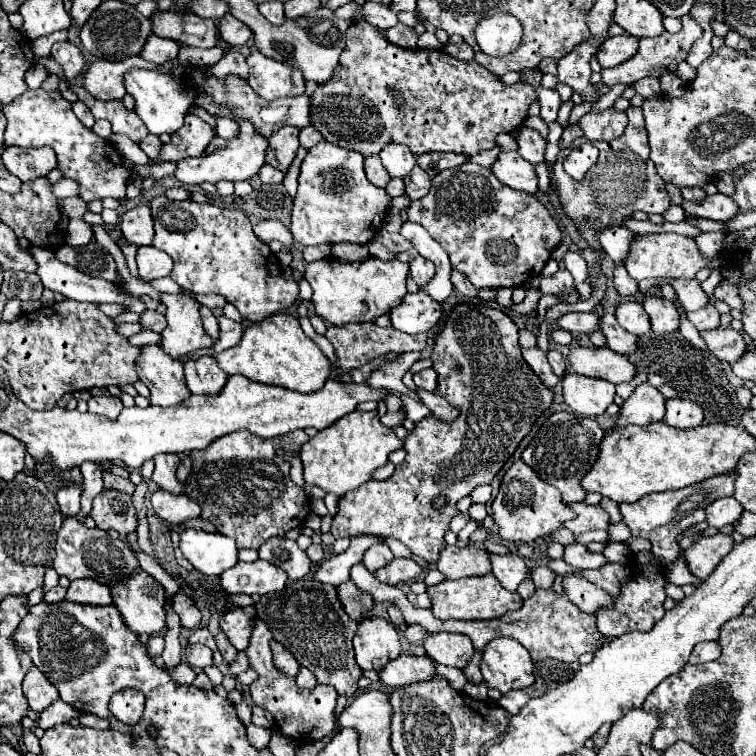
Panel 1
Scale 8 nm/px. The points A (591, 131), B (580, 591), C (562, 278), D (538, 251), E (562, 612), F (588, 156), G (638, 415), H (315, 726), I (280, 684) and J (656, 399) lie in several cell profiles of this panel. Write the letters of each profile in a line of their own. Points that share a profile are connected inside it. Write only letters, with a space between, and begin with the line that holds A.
A
B
C
D
E
F
G J
H I

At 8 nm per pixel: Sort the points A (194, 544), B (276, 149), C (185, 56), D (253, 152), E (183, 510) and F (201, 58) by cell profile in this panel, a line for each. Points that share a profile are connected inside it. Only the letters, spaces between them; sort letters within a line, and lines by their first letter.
A
B
C F
D
E

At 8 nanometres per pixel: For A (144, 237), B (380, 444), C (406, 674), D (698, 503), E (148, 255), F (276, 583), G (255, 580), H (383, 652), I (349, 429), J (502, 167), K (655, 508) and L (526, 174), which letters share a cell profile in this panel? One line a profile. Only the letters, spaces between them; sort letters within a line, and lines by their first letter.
A
B I
C
D K
E
F G
H
J L

